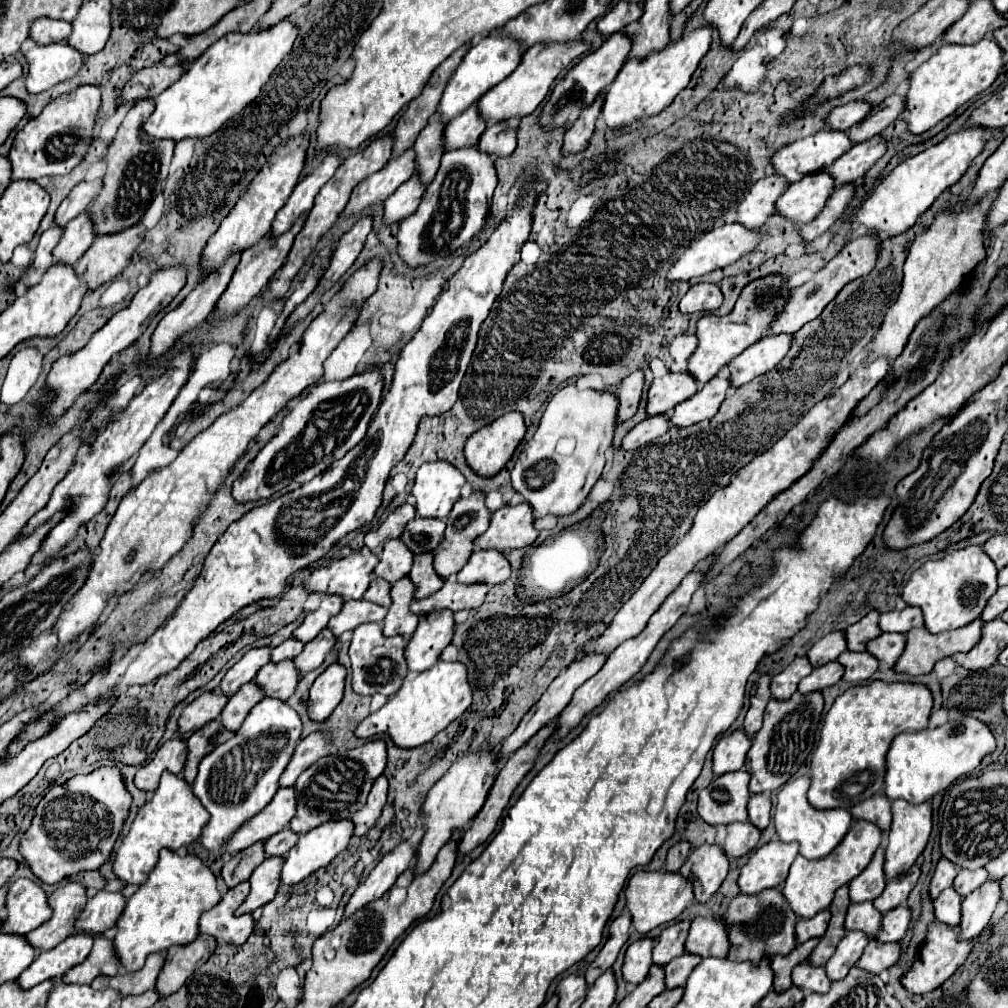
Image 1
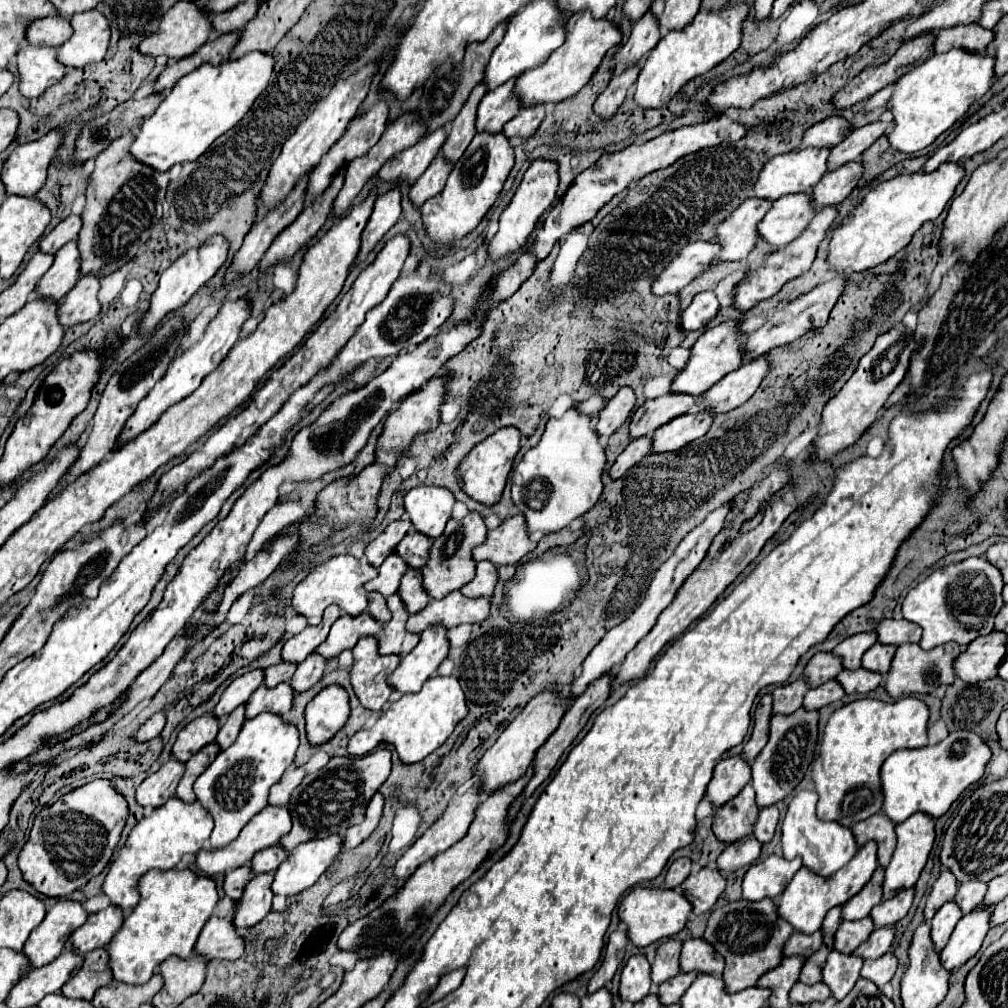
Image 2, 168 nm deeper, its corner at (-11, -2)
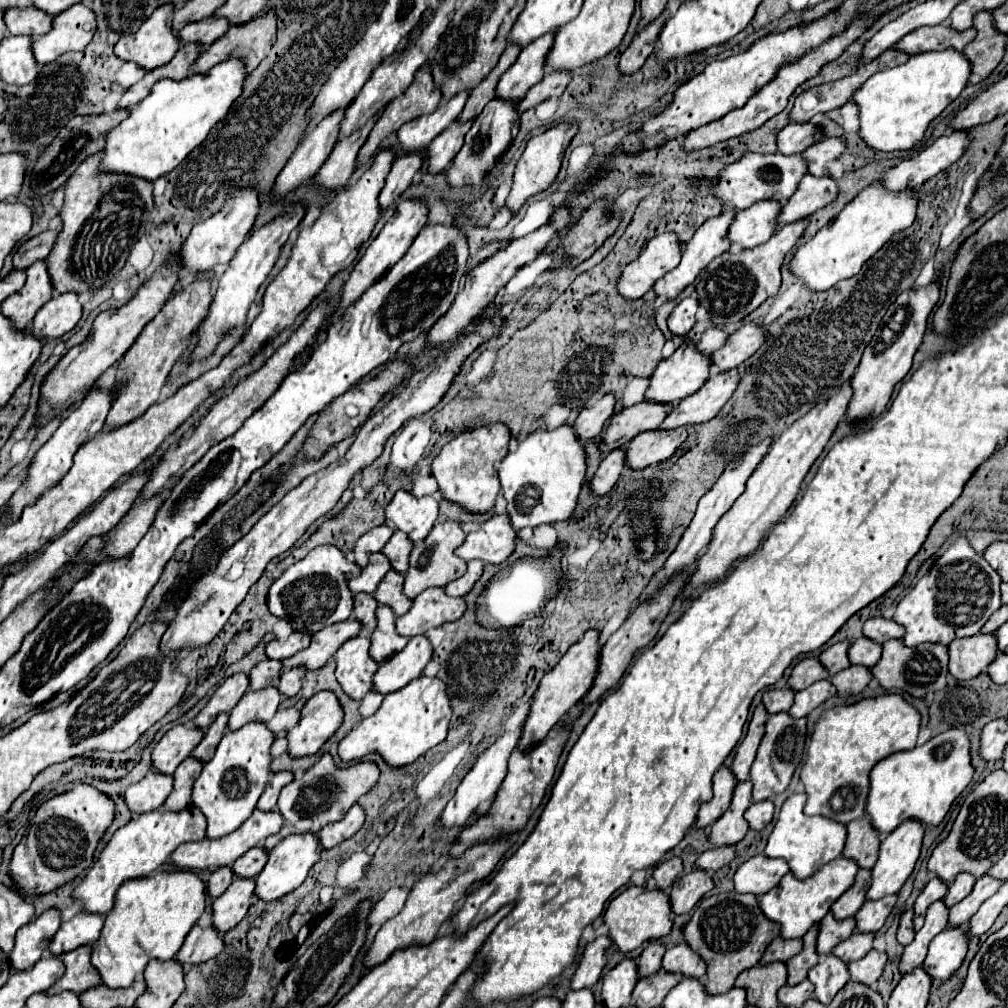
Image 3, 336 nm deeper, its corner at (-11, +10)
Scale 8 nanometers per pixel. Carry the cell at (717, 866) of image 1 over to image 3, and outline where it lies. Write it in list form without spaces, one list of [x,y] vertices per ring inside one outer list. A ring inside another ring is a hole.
[[[697,868],[689,874],[683,874],[669,892],[673,914],[689,912],[711,888],[713,888],[713,878],[707,870]]]

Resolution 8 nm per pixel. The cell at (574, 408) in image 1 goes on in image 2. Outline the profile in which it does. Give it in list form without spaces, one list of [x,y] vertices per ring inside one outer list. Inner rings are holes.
[[[571,408],[561,418],[551,418],[539,444],[531,448],[511,472],[511,498],[525,516],[527,532],[559,532],[589,512],[603,492],[603,466],[605,450],[599,444],[589,416]]]

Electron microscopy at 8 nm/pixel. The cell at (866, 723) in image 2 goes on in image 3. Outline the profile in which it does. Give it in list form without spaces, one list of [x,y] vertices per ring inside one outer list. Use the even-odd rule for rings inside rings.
[[[881,694],[875,698],[863,698],[859,702],[827,710],[825,718],[815,724],[811,744],[807,750],[807,760],[801,770],[801,782],[805,784],[805,792],[809,796],[805,804],[805,814],[809,816],[821,814],[841,824],[849,824],[851,820],[865,816],[871,768],[893,752],[915,748],[919,724],[921,724],[919,710],[913,704],[909,704],[901,694]]]

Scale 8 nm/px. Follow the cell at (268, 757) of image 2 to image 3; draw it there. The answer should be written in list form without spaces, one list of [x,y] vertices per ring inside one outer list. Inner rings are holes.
[[[249,722],[241,726],[239,730],[227,730],[221,738],[215,756],[203,766],[201,776],[193,784],[193,804],[201,808],[201,812],[207,816],[207,838],[221,838],[225,834],[231,834],[237,830],[255,810],[257,800],[269,780],[271,774],[271,746],[275,742],[275,734],[267,728],[265,722]]]

